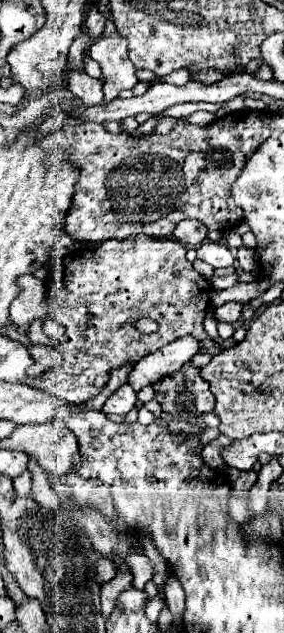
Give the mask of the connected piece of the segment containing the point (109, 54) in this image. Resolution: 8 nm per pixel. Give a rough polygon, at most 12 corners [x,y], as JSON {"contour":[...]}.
{"contour":[[118,31],[90,47],[104,73],[106,99],[138,83]]}

